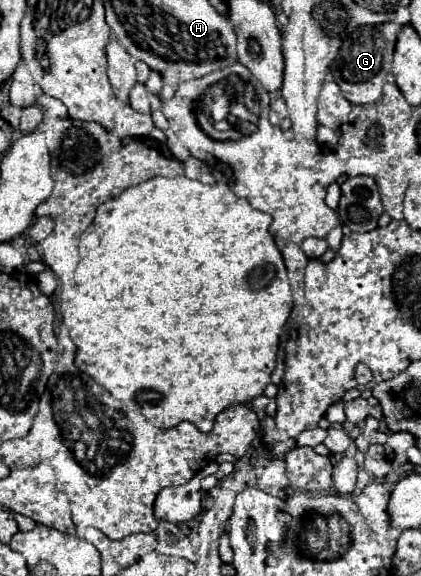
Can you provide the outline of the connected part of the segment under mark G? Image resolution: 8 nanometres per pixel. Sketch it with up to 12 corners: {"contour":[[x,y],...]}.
{"contour":[[402,24],[360,26],[328,74],[348,102],[380,100]]}

